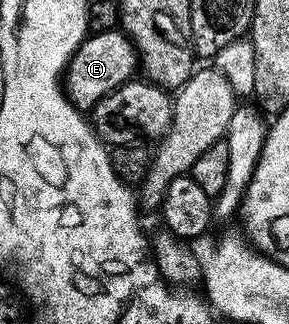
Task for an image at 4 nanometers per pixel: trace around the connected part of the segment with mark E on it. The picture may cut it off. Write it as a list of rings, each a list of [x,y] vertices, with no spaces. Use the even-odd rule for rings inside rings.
[[[114,29],[107,32],[92,32],[82,41],[77,52],[71,57],[69,66],[65,68],[65,94],[77,106],[78,111],[89,113],[96,103],[107,97],[107,93],[119,89],[119,85],[130,82],[138,71],[137,50],[124,31]]]

